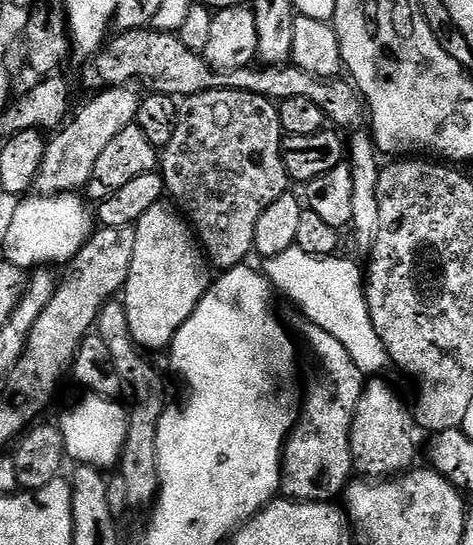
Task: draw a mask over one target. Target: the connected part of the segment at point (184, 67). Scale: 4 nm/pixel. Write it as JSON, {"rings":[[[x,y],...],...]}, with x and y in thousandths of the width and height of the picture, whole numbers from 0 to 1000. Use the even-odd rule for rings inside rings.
{"rings":[[[302,53],[262,57],[243,66],[243,72],[239,66],[216,92],[184,114],[190,117],[173,130],[184,156],[199,160],[197,163],[302,152],[319,169],[370,178],[419,174],[425,167],[463,163],[522,167],[573,185],[594,185],[609,178],[651,178],[651,185],[668,185],[668,193],[685,200],[691,220],[708,235],[757,237],[767,231],[770,183],[746,150],[729,143],[679,145],[619,119],[531,119],[484,134],[455,130],[421,95],[397,90],[397,83],[389,83],[389,75],[381,75],[374,62],[357,57]]]}

